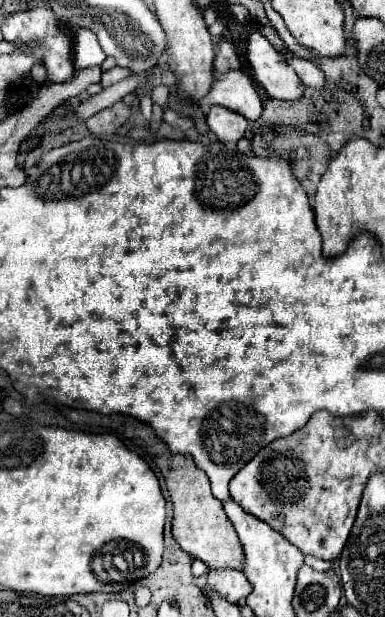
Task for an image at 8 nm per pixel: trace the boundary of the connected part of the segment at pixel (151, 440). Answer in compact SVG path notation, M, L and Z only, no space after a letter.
M111 415L107 419L103 417L103 421L111 425L113 433L119 433L125 439L135 441L137 445L143 447L143 451L147 455L153 457L153 463L165 477L167 491L169 491L169 497L173 503L171 533L173 533L175 541L179 543L179 547L183 551L187 551L189 555L193 555L195 559L205 561L209 565L209 569L217 569L217 567L243 569L243 551L237 541L237 533L223 511L223 503L213 497L207 475L195 467L193 459L189 455L171 455L167 445L155 435L155 431L149 425L145 425L133 417Z

